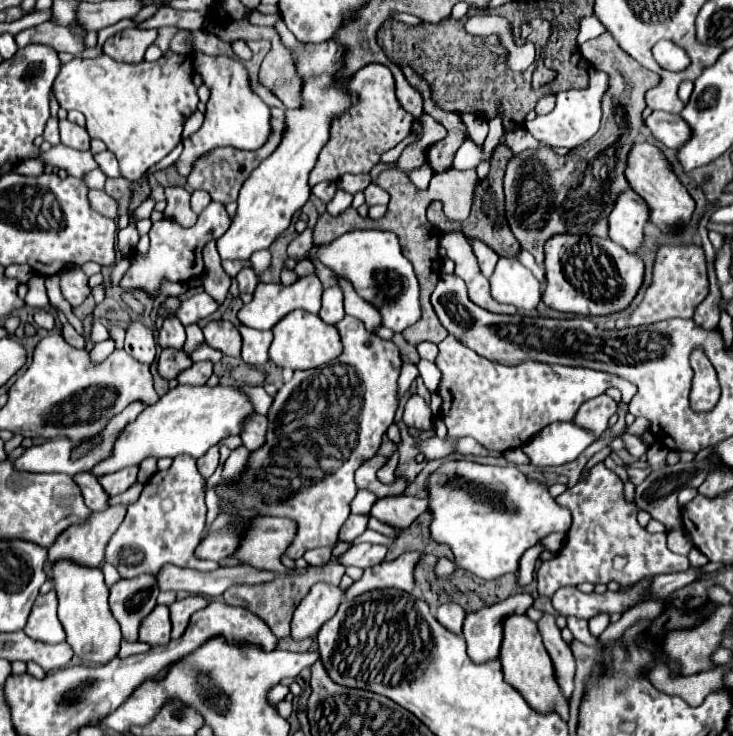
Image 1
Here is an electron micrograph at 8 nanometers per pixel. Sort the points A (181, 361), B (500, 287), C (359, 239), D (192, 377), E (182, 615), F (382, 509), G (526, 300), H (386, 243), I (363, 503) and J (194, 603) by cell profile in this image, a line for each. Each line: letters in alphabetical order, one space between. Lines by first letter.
A
B G
C H
D
E J
F
I

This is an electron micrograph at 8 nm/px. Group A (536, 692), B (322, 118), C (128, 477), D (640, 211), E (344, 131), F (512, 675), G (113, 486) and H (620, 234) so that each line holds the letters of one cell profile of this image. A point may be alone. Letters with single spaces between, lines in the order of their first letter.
A F
B
C G
D H
E

